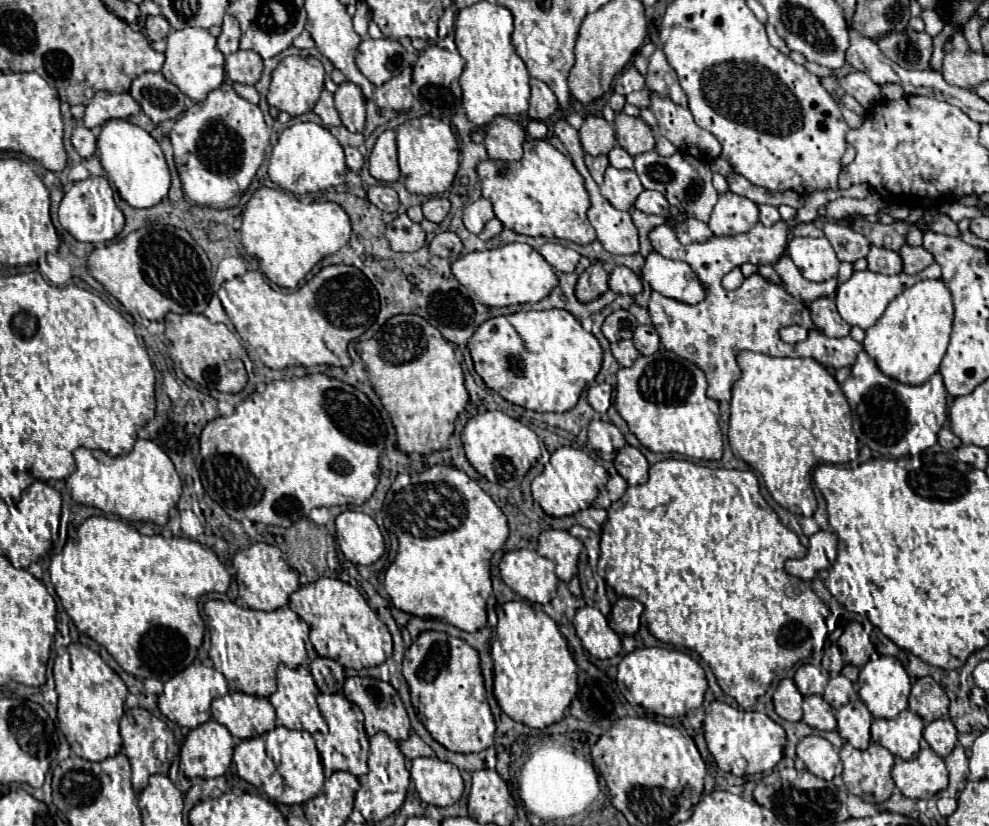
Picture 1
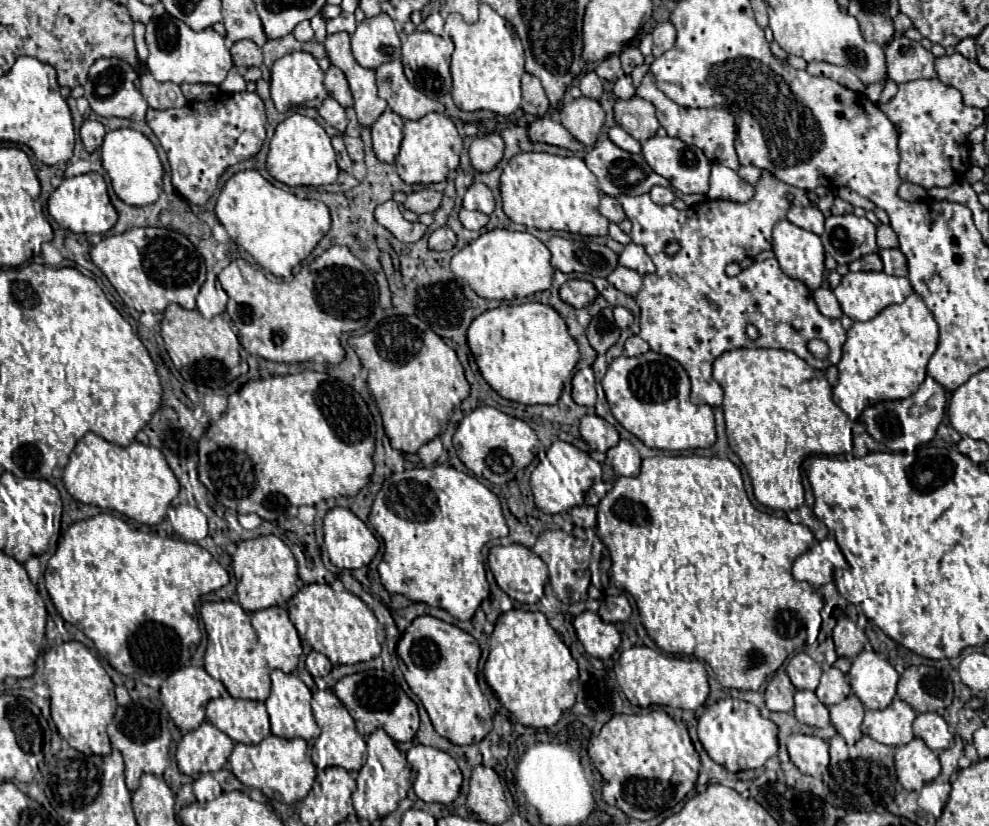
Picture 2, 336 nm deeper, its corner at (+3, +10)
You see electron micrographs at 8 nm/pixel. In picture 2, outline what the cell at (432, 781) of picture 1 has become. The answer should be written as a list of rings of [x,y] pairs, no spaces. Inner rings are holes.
[[[414,745],[408,751],[408,763],[416,771],[414,793],[424,803],[450,805],[459,796],[462,773],[448,753],[426,745]]]

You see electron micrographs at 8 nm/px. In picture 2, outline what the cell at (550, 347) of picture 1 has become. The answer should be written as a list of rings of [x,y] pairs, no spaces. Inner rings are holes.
[[[522,303],[504,305],[484,315],[478,315],[468,327],[468,347],[476,359],[476,365],[486,379],[486,383],[504,399],[518,401],[522,405],[554,405],[564,389],[564,383],[572,377],[572,369],[578,363],[578,345],[570,337],[564,319],[544,303]]]

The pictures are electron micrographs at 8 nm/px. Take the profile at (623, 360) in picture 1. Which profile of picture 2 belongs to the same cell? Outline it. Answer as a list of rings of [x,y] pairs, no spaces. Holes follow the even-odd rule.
[[[632,335],[632,337],[626,341],[626,345],[624,345],[624,355],[628,355],[628,357],[644,355],[644,353],[648,353],[648,351],[650,351],[648,343],[646,343],[644,339],[640,339],[638,335]]]

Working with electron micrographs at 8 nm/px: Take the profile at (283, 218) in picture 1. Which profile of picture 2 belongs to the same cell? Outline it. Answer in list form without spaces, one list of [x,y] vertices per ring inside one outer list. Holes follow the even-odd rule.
[[[252,169],[238,171],[224,183],[224,187],[220,189],[220,197],[216,201],[216,209],[214,211],[216,211],[218,221],[228,231],[230,239],[236,245],[240,245],[242,249],[246,249],[260,267],[264,267],[266,271],[270,271],[272,275],[282,277],[282,279],[290,279],[292,277],[292,269],[314,251],[318,241],[330,229],[330,211],[328,211],[328,207],[322,201],[298,199],[296,195],[274,187],[258,171],[252,171]]]

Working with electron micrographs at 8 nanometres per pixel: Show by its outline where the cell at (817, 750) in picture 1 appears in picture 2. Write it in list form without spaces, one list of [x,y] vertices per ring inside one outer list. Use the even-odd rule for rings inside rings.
[[[792,735],[788,739],[790,761],[804,775],[820,777],[828,769],[828,743],[812,735]]]

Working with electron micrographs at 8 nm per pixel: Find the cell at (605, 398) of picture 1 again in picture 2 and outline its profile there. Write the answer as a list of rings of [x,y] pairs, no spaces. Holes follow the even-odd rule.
[[[590,367],[576,371],[574,379],[572,379],[572,399],[578,405],[584,407],[592,407],[596,403],[596,389],[594,389],[596,381],[594,381],[594,373]]]

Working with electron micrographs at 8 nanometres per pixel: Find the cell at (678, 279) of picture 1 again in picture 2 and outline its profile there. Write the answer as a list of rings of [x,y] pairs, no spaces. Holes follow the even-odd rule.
[[[636,243],[626,245],[626,249],[622,251],[618,263],[620,263],[622,267],[628,267],[628,269],[638,271],[640,275],[646,275],[646,273],[654,273],[654,271],[656,271],[656,267],[654,267],[652,259],[648,257],[648,253],[644,251],[644,247],[640,247],[640,245],[636,245]]]

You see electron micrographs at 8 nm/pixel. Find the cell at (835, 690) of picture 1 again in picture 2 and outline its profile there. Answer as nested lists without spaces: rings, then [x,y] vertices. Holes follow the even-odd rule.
[[[826,667],[820,677],[820,685],[816,689],[816,695],[826,707],[840,703],[842,699],[846,699],[850,695],[850,685],[848,685],[846,675],[836,667]]]

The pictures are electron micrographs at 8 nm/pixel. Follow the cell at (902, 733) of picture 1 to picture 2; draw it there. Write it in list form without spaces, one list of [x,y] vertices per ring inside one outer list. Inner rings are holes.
[[[894,697],[894,701],[882,709],[882,711],[866,711],[862,733],[876,739],[884,745],[904,745],[914,739],[912,733],[912,721],[916,719],[916,711],[908,707],[900,697]]]

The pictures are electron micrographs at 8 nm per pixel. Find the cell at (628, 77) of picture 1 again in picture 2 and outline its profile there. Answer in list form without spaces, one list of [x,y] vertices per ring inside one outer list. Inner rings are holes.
[[[610,55],[610,57],[604,59],[602,63],[598,63],[596,75],[598,75],[600,79],[606,79],[606,81],[616,81],[618,77],[622,77],[622,67],[620,67],[618,55]]]

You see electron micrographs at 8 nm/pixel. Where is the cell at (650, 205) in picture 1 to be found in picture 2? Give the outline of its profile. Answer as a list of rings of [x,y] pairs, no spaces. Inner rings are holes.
[[[654,187],[650,191],[650,197],[652,197],[654,203],[660,203],[660,205],[668,205],[668,203],[672,203],[676,199],[676,195],[674,195],[674,191],[670,187]]]

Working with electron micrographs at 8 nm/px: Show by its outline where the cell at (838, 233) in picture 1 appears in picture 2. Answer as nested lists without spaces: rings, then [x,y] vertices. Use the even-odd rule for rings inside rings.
[[[832,215],[826,219],[826,231],[822,233],[824,249],[838,263],[852,263],[868,253],[876,253],[876,227],[866,217]]]

